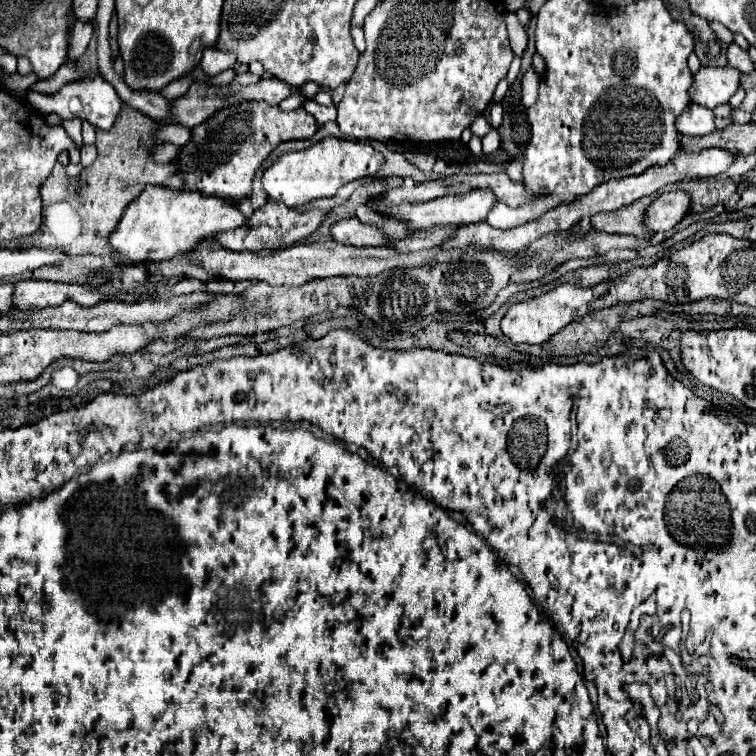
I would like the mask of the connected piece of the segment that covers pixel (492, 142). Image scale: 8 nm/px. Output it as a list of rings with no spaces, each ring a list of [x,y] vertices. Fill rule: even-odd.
[[[491,130],[491,132],[483,138],[483,152],[485,152],[485,154],[491,154],[491,152],[495,152],[495,150],[499,148],[499,144],[501,144],[499,132],[497,132],[497,130]]]

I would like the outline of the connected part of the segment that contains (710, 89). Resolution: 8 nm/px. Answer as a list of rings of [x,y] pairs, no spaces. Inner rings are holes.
[[[703,66],[693,74],[691,84],[691,102],[705,108],[715,108],[727,102],[733,92],[739,88],[741,72],[735,68],[711,68]]]

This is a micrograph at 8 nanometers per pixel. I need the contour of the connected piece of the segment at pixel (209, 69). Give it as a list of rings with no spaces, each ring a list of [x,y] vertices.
[[[205,48],[201,68],[207,76],[217,76],[219,72],[233,68],[237,62],[237,56],[233,52],[223,52],[219,48]]]

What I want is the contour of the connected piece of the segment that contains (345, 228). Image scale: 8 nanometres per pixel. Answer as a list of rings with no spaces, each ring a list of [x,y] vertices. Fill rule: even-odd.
[[[349,218],[333,224],[331,234],[335,242],[349,246],[387,246],[387,236],[371,224],[363,224],[359,218]]]

